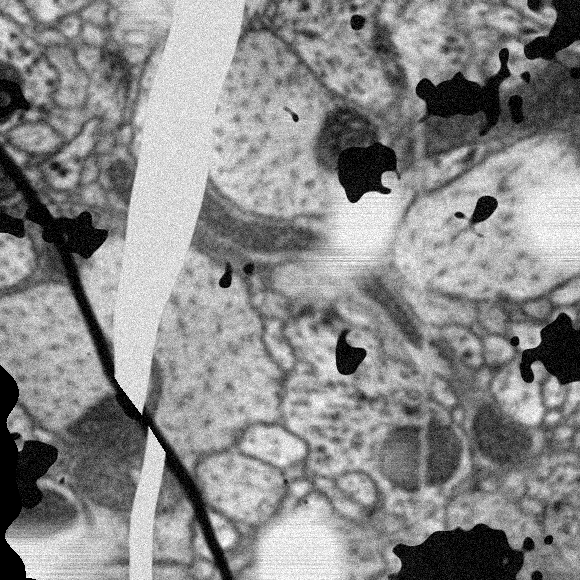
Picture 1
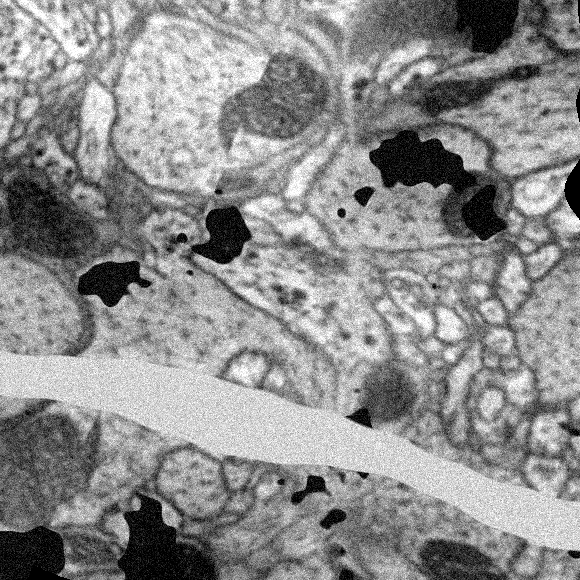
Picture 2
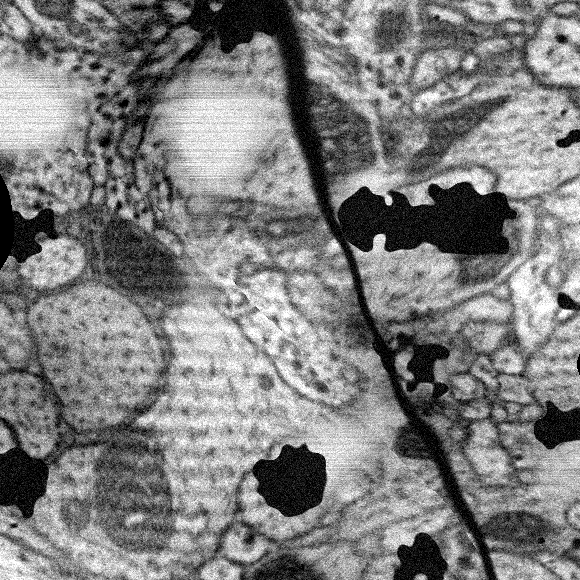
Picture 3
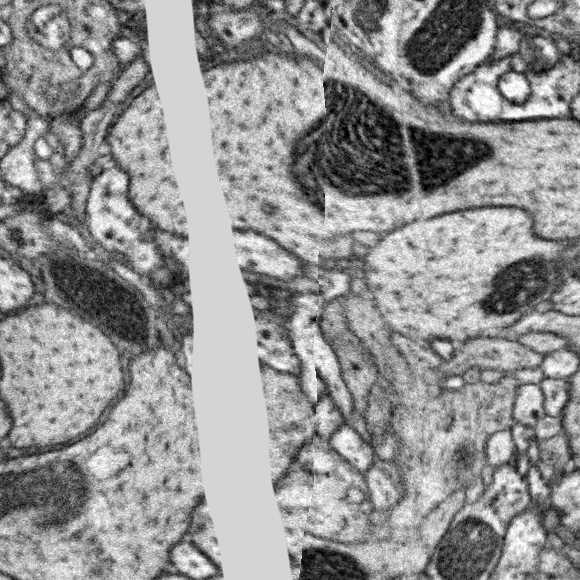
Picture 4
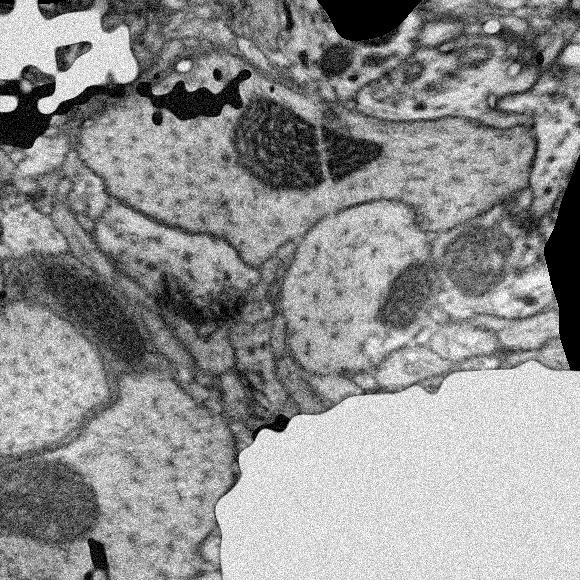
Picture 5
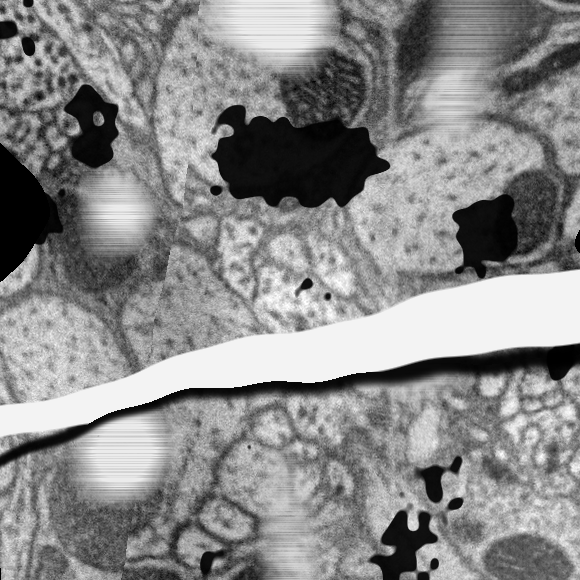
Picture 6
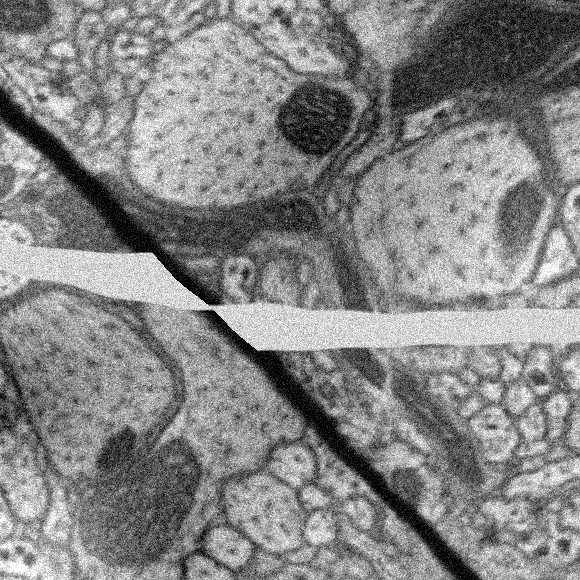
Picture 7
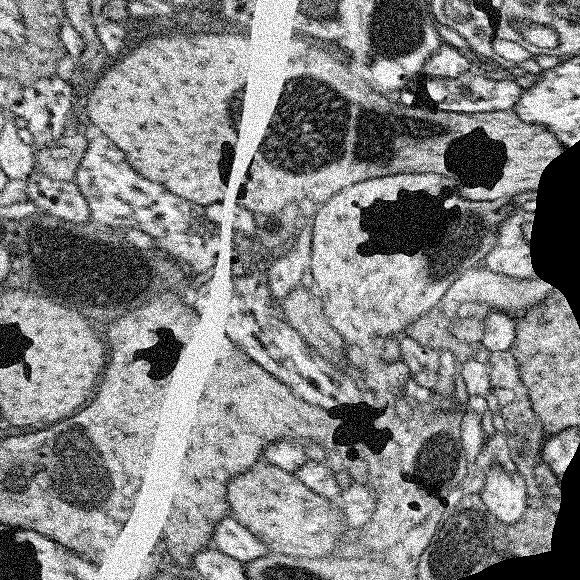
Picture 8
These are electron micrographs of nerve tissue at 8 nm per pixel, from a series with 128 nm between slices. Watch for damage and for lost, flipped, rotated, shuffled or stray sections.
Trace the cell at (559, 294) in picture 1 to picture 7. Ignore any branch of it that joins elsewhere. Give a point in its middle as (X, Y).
(561, 257)

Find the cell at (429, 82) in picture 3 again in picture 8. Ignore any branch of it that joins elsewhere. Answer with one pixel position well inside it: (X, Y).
(453, 62)

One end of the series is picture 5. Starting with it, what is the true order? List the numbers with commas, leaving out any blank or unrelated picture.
5, 4, 8, 3, 2, 6, 7, 1

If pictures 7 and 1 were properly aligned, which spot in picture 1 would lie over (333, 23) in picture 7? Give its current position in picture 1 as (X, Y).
(365, 38)

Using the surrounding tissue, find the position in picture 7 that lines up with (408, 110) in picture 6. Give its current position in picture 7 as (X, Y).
(402, 128)

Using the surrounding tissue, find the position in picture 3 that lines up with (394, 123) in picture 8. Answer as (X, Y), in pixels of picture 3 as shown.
(416, 127)

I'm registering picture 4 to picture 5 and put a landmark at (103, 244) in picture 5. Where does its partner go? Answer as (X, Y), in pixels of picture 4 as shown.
(122, 254)

